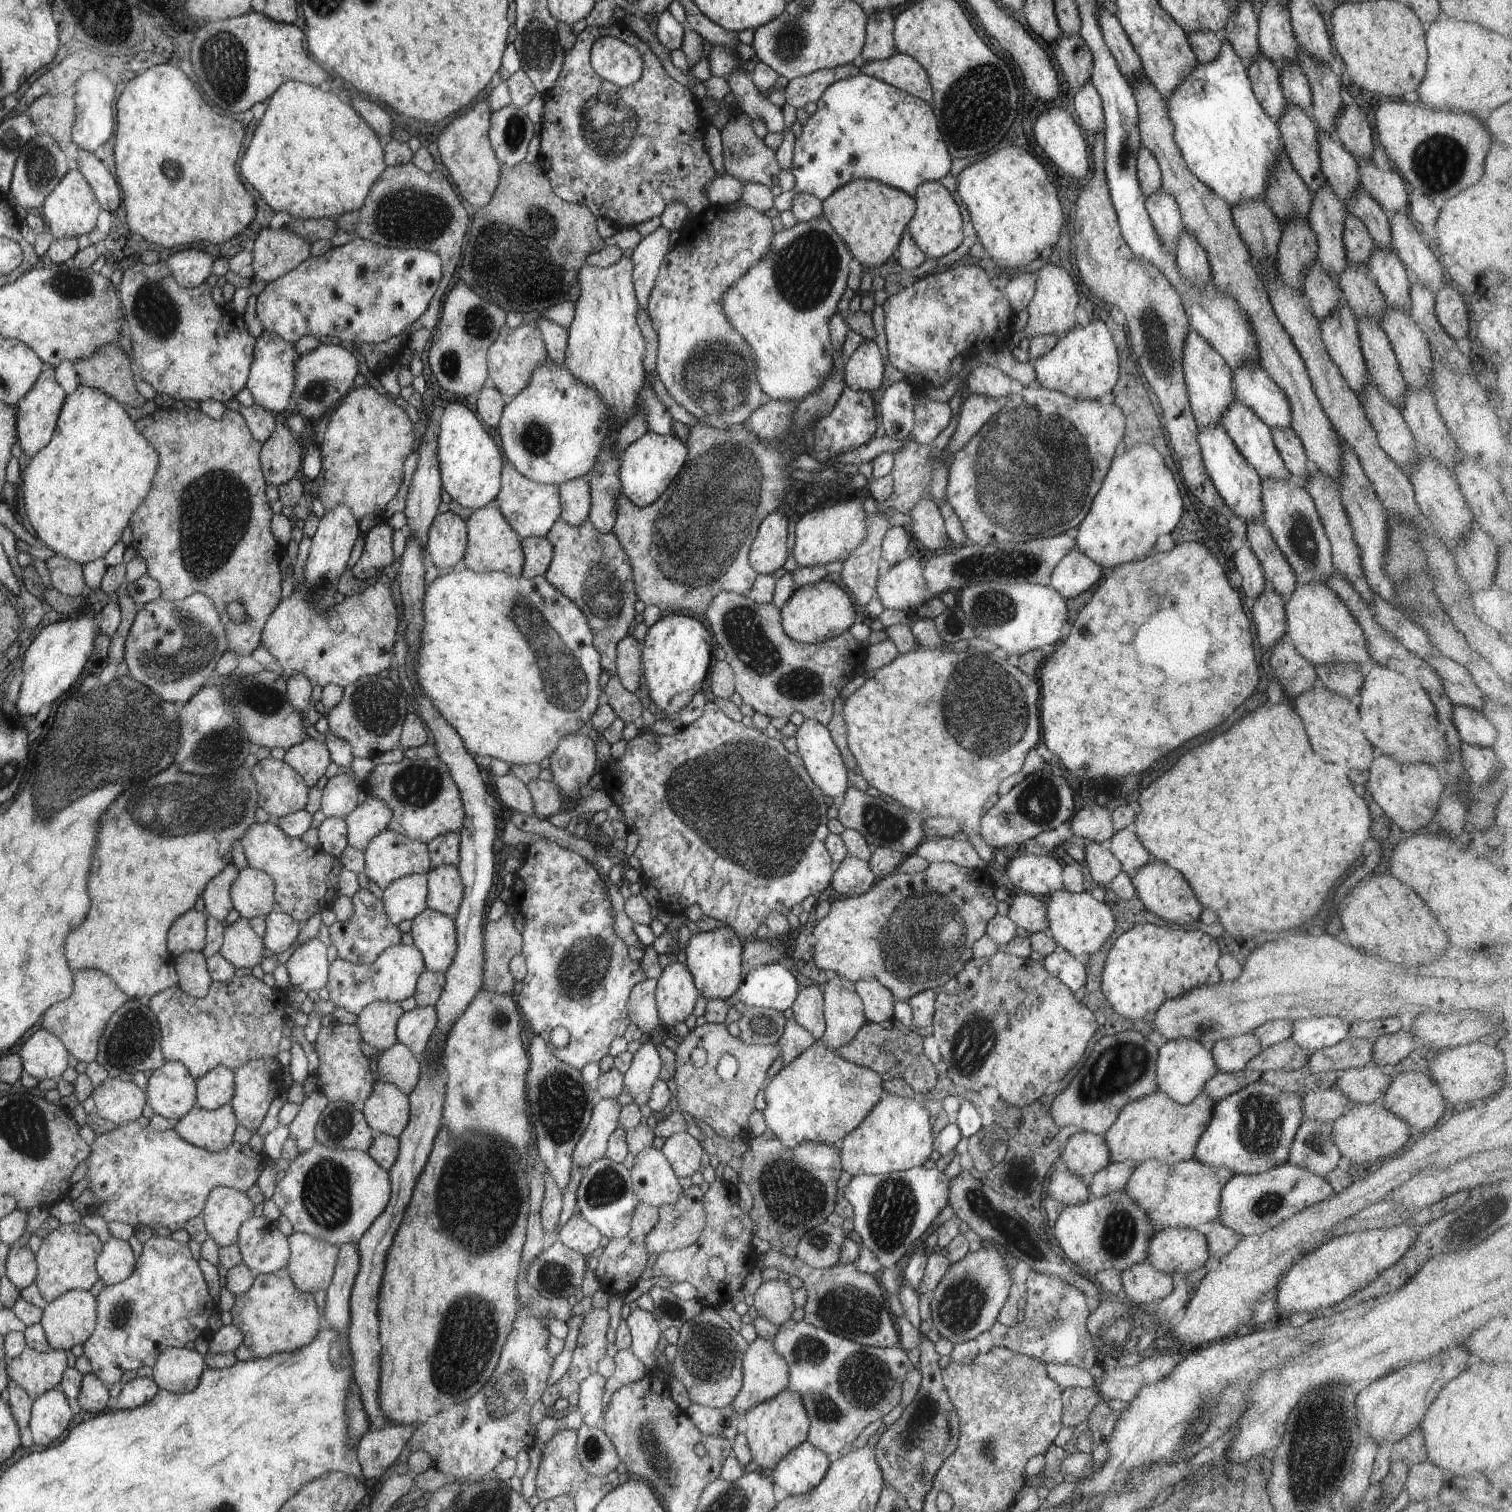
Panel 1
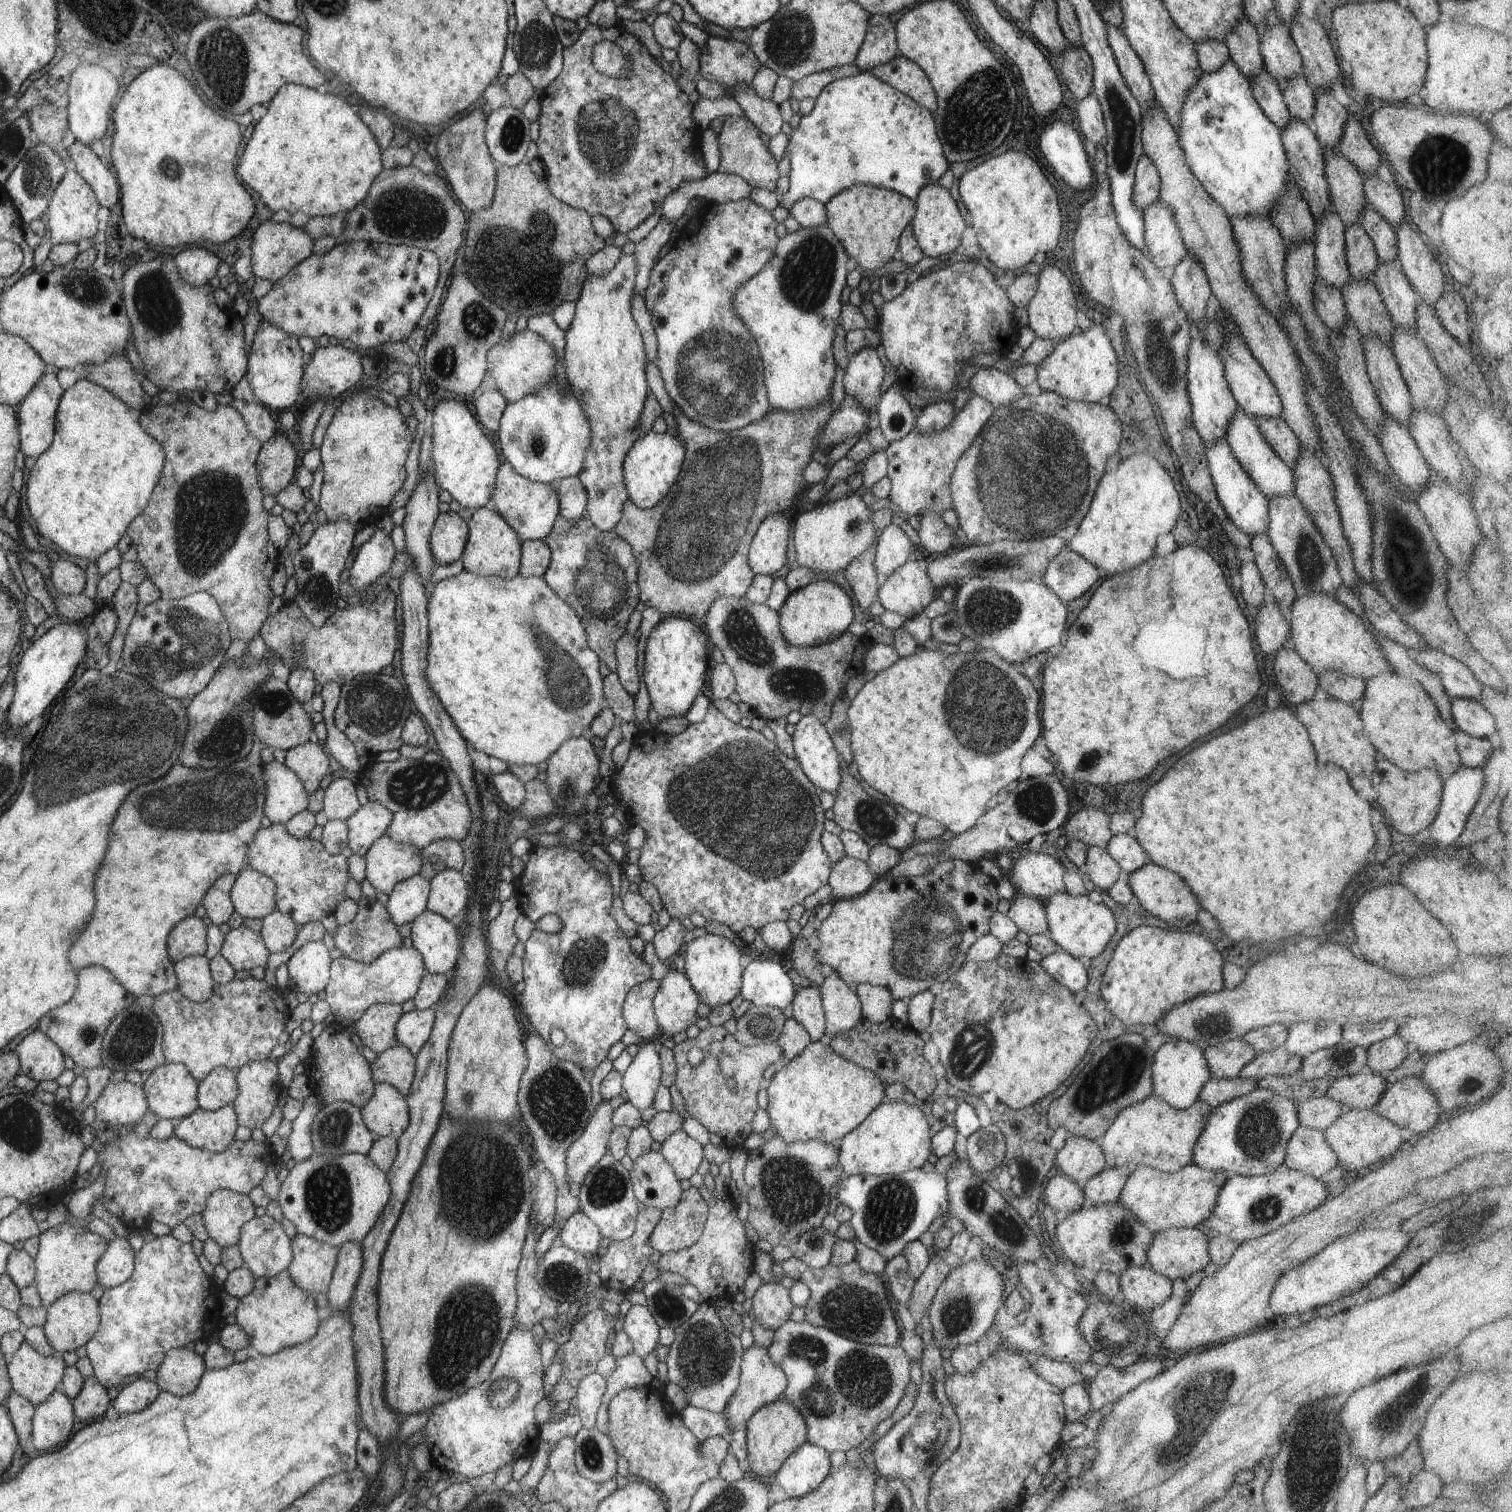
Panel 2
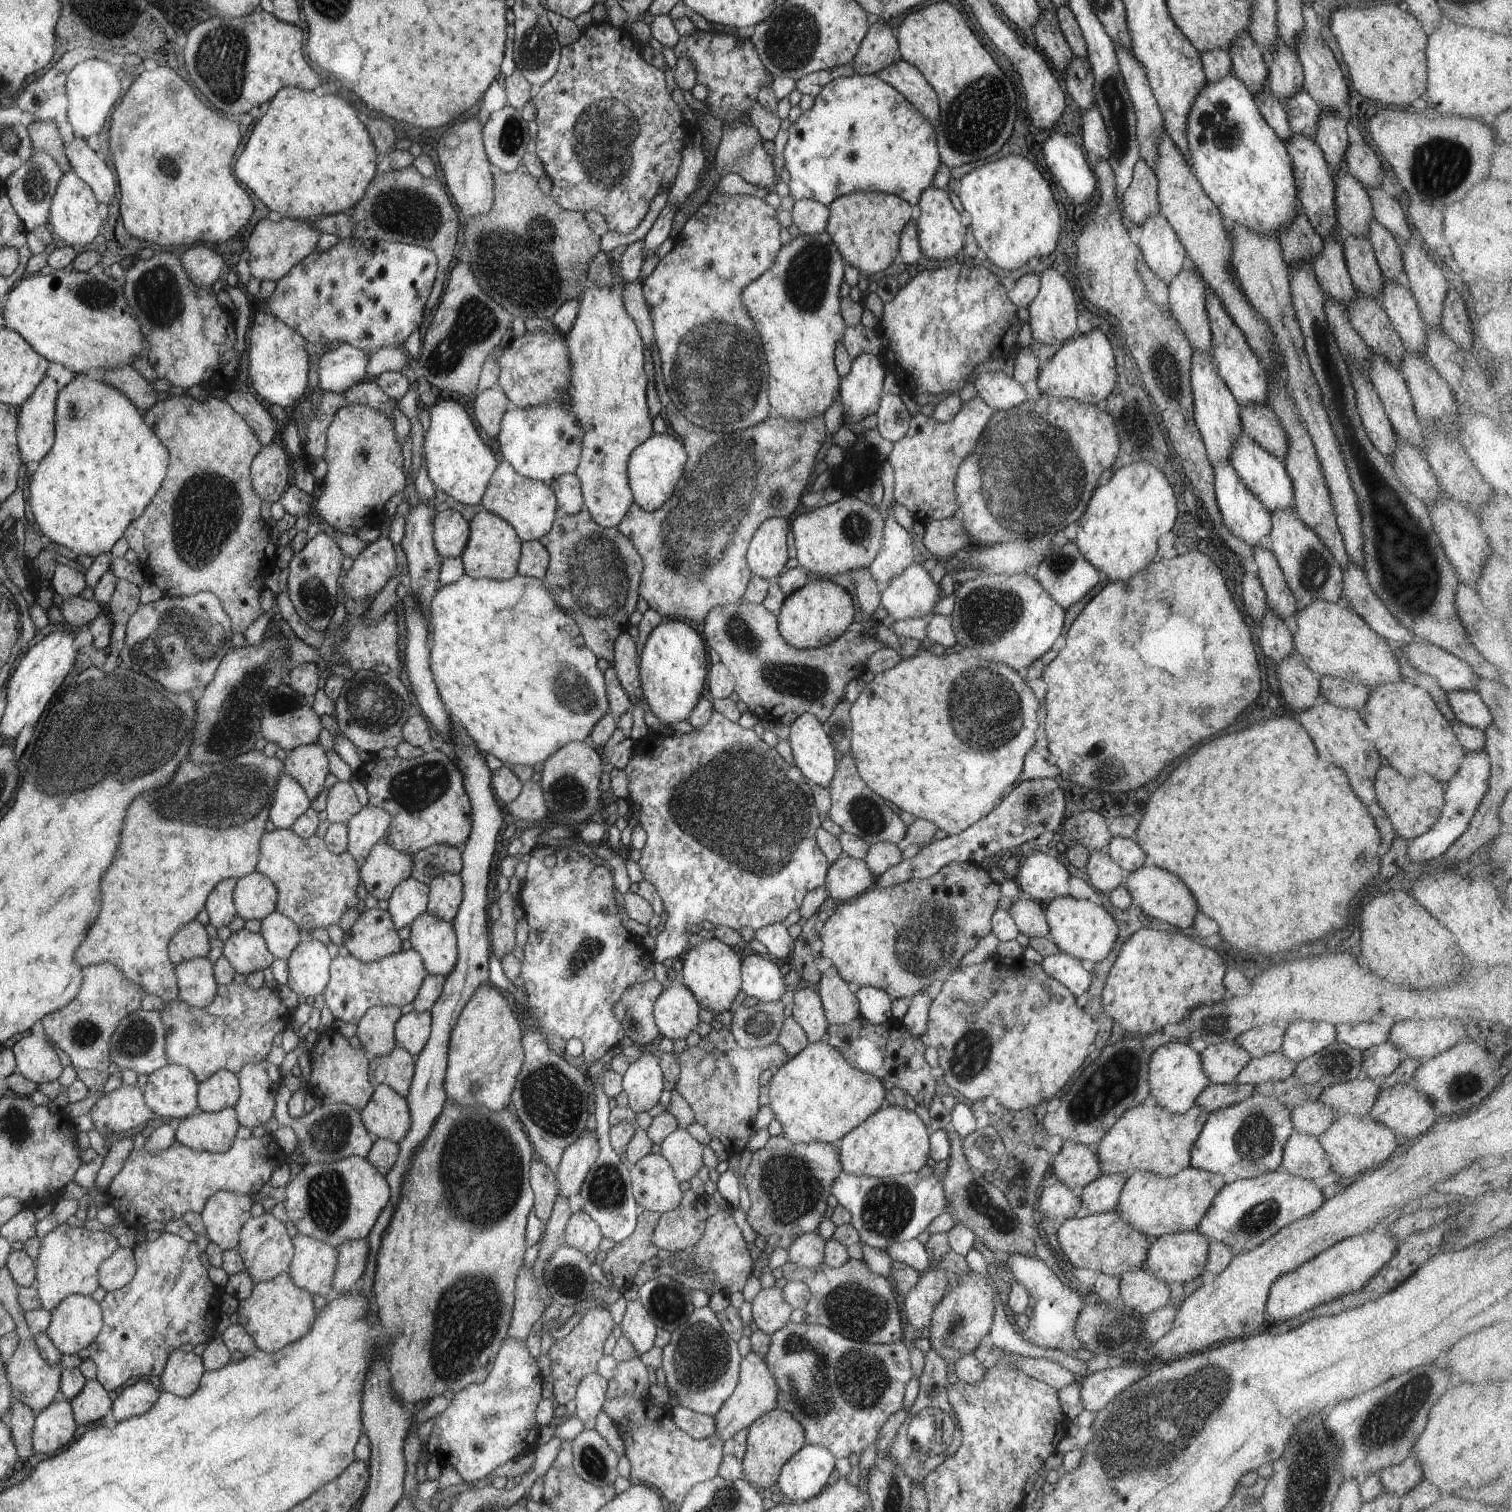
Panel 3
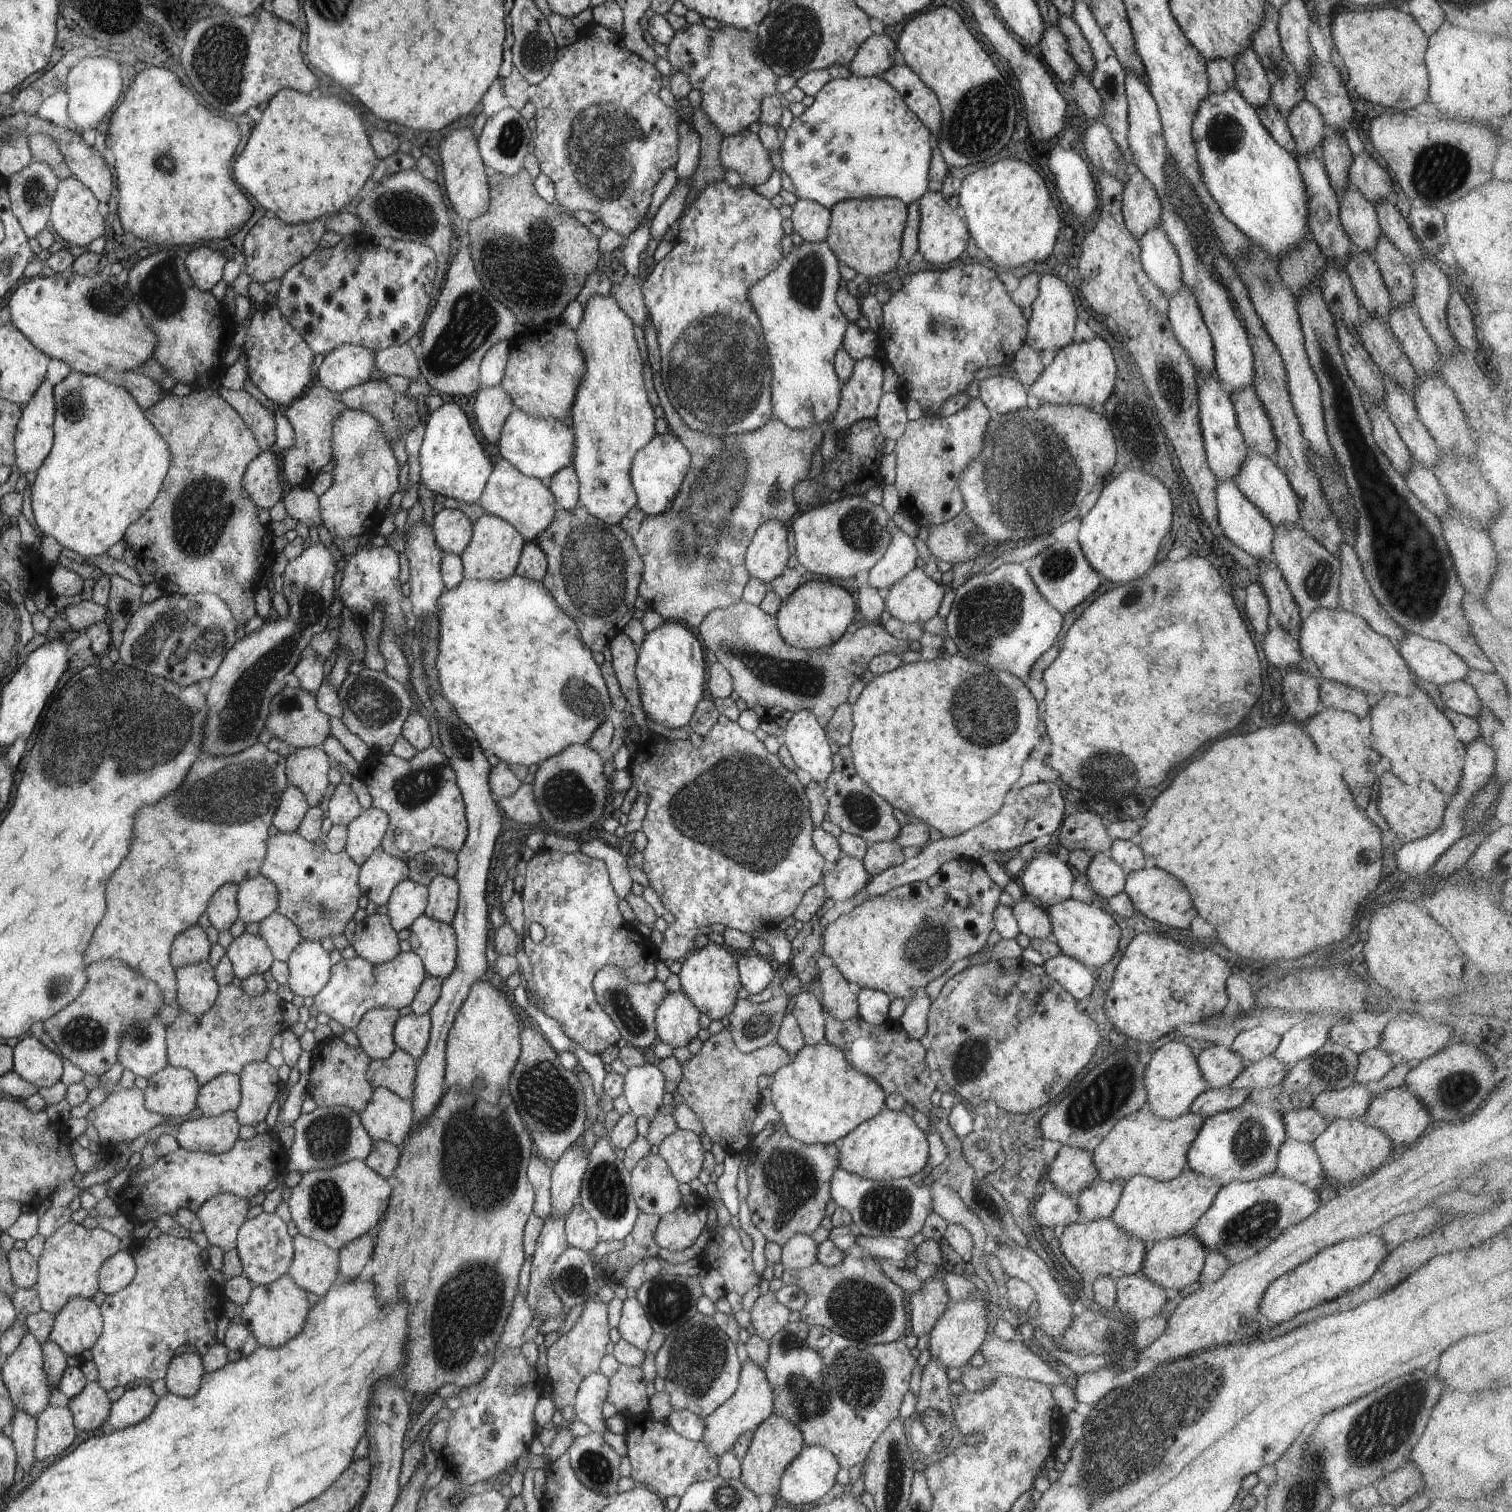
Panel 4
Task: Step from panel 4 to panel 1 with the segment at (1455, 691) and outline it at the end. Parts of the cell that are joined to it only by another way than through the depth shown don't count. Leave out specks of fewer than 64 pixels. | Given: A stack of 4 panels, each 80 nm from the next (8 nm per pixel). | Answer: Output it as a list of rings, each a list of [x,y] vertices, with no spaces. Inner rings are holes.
[[[1455,706],[1452,714],[1453,724],[1460,739],[1466,744],[1480,748],[1498,747],[1498,732],[1482,711],[1466,706]]]

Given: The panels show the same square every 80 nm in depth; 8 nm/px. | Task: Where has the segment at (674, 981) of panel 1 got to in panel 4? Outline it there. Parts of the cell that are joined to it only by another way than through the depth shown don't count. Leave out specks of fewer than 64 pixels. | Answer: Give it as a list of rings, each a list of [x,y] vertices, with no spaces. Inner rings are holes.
[[[682,991],[666,995],[656,1014],[658,1038],[673,1048],[682,1048],[700,1032],[700,1013]]]

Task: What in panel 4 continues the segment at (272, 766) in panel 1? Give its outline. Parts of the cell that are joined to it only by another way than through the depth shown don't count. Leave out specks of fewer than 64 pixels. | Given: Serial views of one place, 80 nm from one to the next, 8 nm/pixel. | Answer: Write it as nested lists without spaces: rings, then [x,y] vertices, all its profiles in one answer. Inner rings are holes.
[[[290,784],[286,786],[281,796],[282,808],[277,808],[278,820],[273,820],[279,832],[293,833],[299,830],[299,825],[303,822],[302,818],[305,818],[308,812],[307,798],[298,787]]]

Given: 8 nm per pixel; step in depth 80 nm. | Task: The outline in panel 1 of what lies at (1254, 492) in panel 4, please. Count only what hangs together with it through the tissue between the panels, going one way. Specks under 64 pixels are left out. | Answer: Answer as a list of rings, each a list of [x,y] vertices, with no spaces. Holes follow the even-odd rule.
[[[1235,400],[1223,412],[1221,424],[1226,429],[1226,434],[1234,441],[1238,452],[1248,461],[1248,464],[1254,468],[1262,481],[1274,479],[1277,481],[1288,481],[1294,479],[1291,472],[1285,467],[1277,448],[1275,447],[1271,428],[1266,426],[1253,410],[1250,410],[1240,401]]]

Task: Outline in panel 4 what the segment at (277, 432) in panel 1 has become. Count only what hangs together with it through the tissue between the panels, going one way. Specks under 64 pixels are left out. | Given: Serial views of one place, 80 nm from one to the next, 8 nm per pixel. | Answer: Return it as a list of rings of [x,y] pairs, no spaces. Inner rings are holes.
[[[272,450],[261,451],[245,472],[243,489],[259,509],[270,510],[283,498],[282,483],[278,470],[278,456],[274,456]]]

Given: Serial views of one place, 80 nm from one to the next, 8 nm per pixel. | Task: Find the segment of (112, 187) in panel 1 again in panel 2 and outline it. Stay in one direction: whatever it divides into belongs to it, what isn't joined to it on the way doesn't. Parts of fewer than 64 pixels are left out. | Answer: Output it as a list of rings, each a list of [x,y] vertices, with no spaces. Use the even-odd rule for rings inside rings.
[[[75,141],[67,148],[66,155],[68,159],[74,160],[75,171],[81,173],[93,187],[102,206],[111,209],[119,201],[118,198],[121,198],[121,185],[116,182],[114,174],[104,166],[97,153],[83,142]]]

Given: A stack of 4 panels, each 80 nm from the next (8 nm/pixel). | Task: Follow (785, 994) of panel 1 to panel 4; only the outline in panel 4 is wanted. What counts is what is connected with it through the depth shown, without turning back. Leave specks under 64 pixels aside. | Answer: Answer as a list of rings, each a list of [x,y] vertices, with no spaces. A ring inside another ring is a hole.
[[[755,951],[743,953],[736,964],[741,986],[744,986],[749,994],[763,991],[772,982],[776,972],[776,965],[771,959],[762,957]]]

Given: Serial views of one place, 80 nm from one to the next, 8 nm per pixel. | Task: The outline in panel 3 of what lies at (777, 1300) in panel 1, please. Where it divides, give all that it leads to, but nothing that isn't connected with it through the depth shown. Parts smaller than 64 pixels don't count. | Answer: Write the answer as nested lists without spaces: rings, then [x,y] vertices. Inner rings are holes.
[[[775,1286],[761,1289],[751,1305],[754,1324],[770,1336],[790,1321],[793,1310],[792,1306],[784,1300],[782,1289]]]

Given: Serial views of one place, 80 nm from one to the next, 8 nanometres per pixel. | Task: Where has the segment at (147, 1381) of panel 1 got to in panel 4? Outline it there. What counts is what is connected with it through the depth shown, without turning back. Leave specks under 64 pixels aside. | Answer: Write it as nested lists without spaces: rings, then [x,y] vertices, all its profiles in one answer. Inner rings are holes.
[[[148,1383],[127,1389],[113,1404],[110,1411],[107,1432],[122,1430],[134,1426],[140,1420],[148,1419],[153,1414],[158,1397]]]

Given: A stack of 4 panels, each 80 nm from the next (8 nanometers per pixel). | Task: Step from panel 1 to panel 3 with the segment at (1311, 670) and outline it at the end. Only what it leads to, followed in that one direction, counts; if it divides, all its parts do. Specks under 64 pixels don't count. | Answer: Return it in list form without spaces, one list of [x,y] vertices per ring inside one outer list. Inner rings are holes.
[[[1294,653],[1277,666],[1282,698],[1290,714],[1296,716],[1311,709],[1320,697],[1319,674],[1304,665],[1302,659]]]

